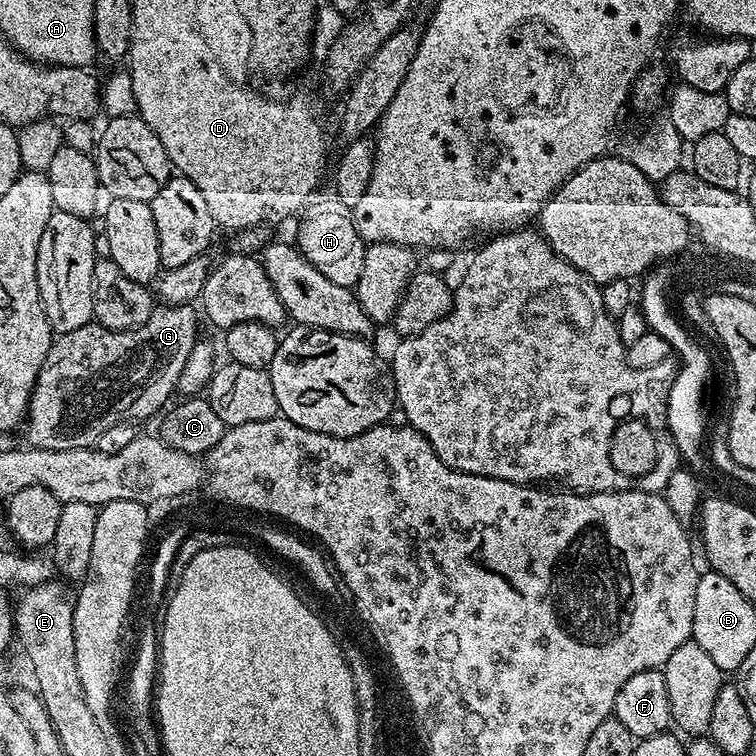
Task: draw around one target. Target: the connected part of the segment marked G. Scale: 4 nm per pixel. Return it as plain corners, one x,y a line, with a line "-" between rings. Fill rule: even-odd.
192,304
156,306
150,314
150,318
147,318
146,322
141,325
140,328
124,329
121,332
115,332
114,330
103,328
100,324
93,322
86,326
78,326
78,330
59,333
59,335
53,339
50,350
46,354
46,362
42,362
42,370
38,374
38,378
34,382
34,390
30,394
26,423
22,428
22,432
28,435
27,443
31,445
31,447
41,448
42,450
91,448
95,445
96,439
98,439
106,429
113,428
119,424
144,420
147,416
154,415
156,411
159,413
161,409
169,403
168,395
173,395
173,393
176,392
178,374
182,374
182,366
186,366
186,358
190,358
190,350
194,350
194,346
196,345
198,333
196,333
195,311
197,312
197,309
193,307

